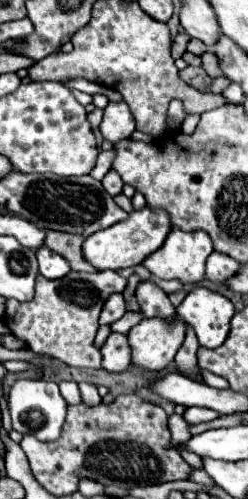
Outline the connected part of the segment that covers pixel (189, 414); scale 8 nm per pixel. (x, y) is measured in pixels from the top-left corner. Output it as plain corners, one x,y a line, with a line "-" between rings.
189,407
183,415
183,419
191,425
193,423
207,423
207,421
217,419
217,417
221,417
217,411
211,411
211,409
205,409
205,407

